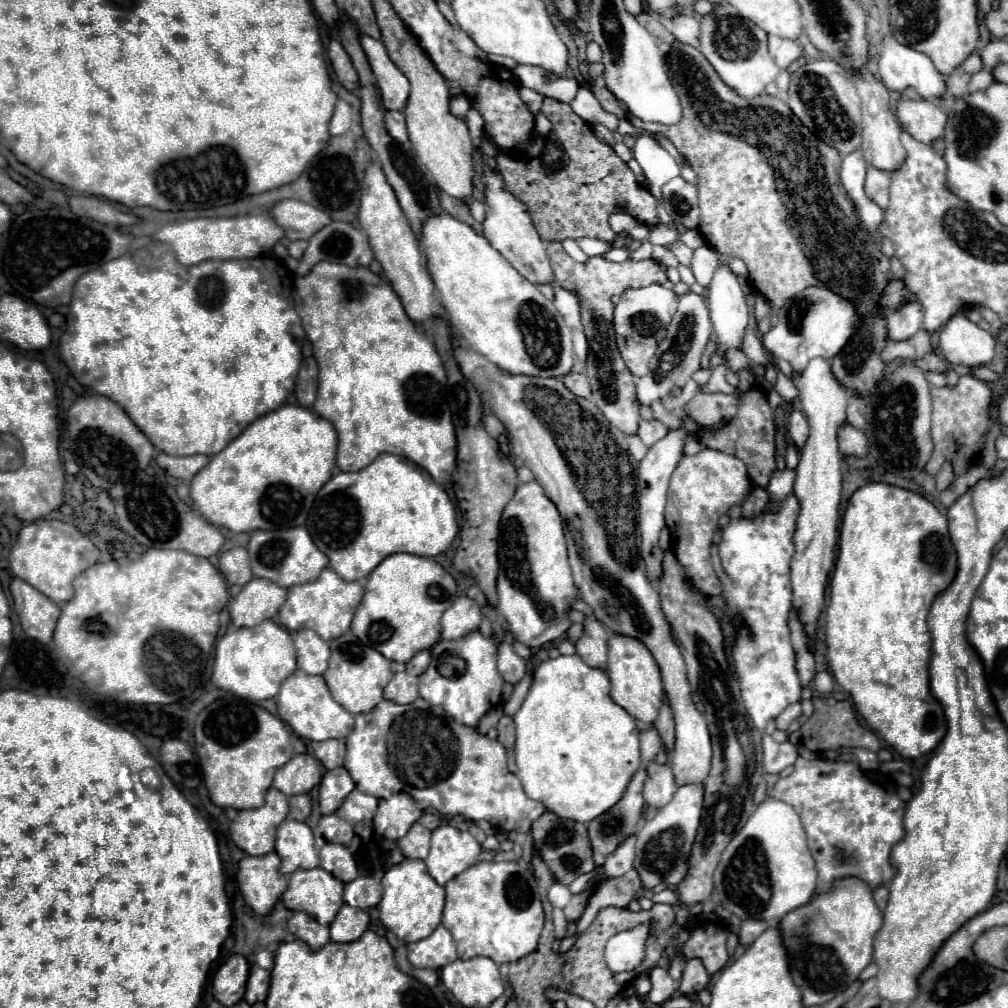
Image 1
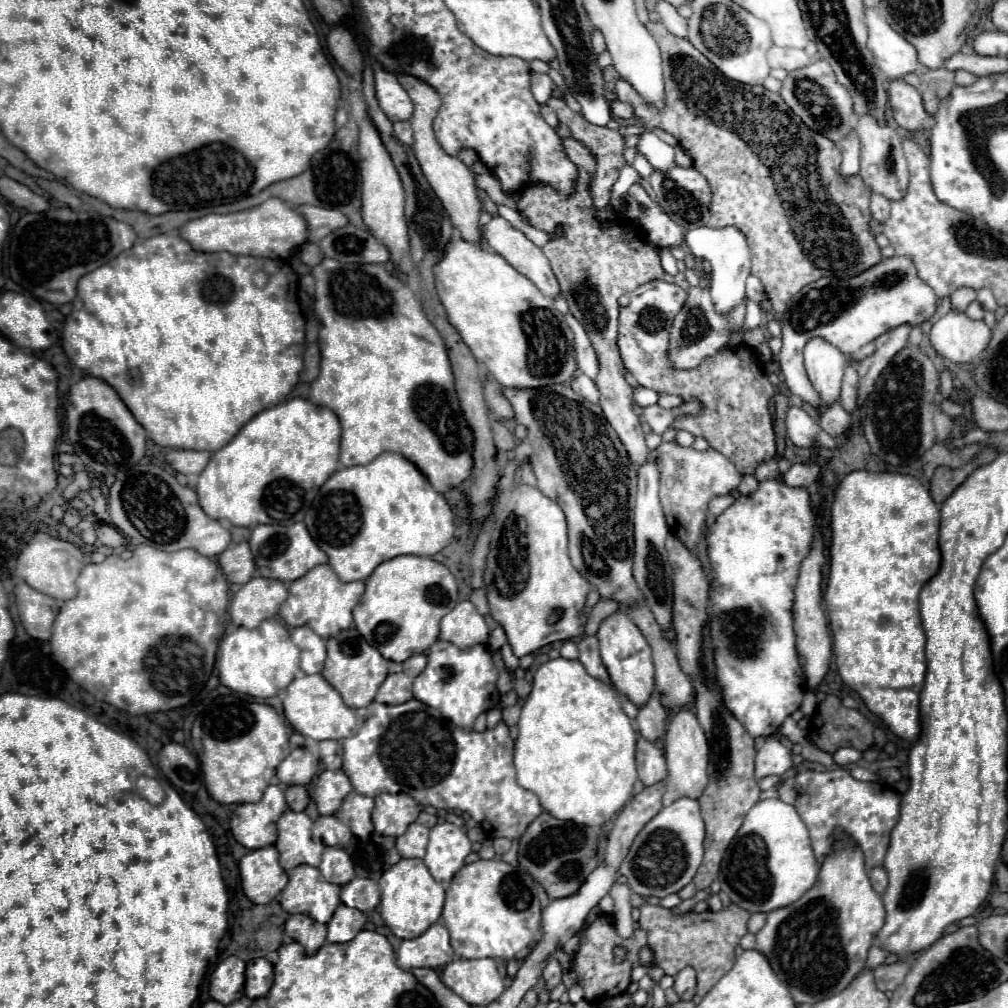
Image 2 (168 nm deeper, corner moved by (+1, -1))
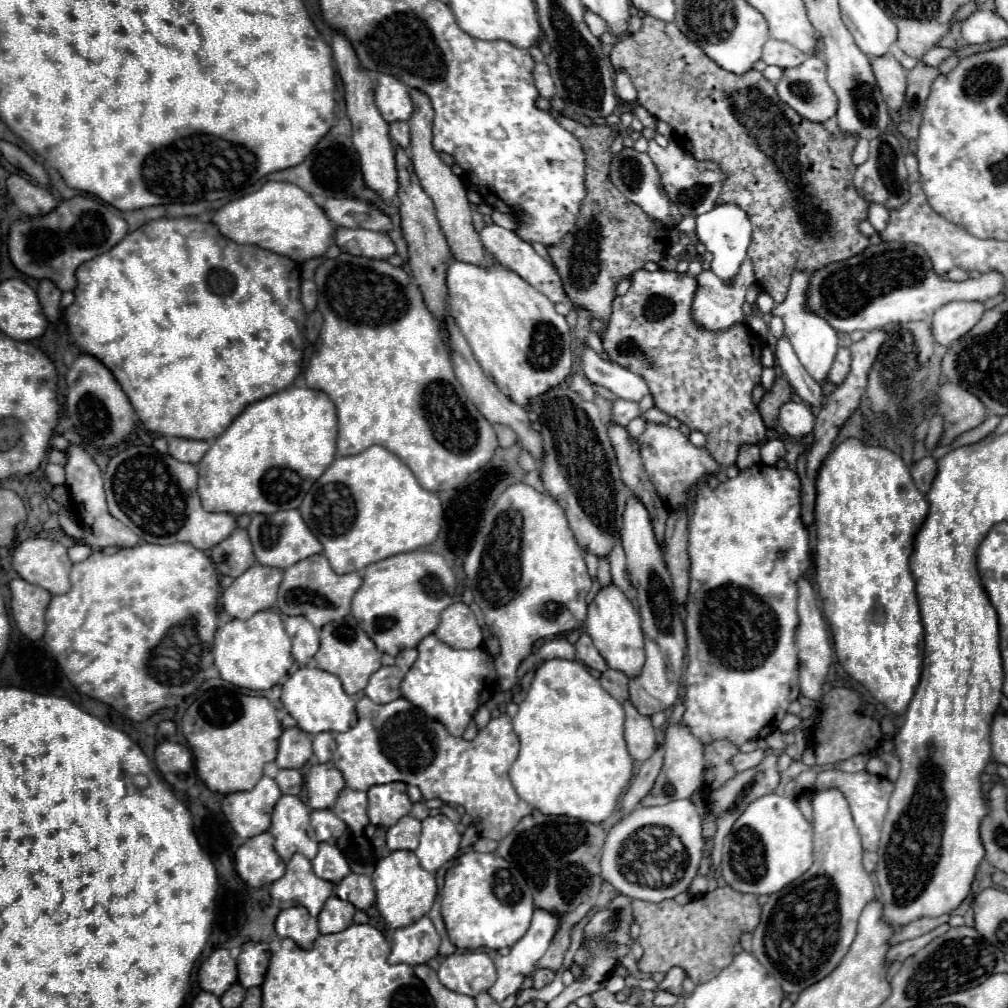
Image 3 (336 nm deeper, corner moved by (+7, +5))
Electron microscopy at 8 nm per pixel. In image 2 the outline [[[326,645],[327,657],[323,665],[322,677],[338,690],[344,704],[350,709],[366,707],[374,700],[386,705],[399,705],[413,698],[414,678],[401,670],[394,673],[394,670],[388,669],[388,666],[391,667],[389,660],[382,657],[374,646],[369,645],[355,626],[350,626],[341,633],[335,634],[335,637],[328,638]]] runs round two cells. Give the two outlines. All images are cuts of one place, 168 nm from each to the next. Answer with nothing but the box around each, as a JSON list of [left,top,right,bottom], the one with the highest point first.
[[322,626,391,709],[375,671,414,705]]

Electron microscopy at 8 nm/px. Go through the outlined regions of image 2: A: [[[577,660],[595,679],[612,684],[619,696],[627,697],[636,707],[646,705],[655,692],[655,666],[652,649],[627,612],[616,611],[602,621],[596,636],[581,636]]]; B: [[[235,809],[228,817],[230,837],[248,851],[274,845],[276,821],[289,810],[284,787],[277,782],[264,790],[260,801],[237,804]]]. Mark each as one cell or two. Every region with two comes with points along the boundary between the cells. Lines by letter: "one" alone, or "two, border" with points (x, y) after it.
A: two, border (594, 636), (598, 640), (599, 655), (611, 683)
B: one

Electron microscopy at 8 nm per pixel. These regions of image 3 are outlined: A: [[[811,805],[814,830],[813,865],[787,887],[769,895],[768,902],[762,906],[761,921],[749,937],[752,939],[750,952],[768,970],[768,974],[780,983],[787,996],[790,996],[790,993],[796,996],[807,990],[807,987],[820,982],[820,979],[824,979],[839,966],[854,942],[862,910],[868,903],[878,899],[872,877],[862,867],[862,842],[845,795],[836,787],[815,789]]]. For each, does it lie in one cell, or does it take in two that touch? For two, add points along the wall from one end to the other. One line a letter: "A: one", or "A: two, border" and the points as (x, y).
A: one

